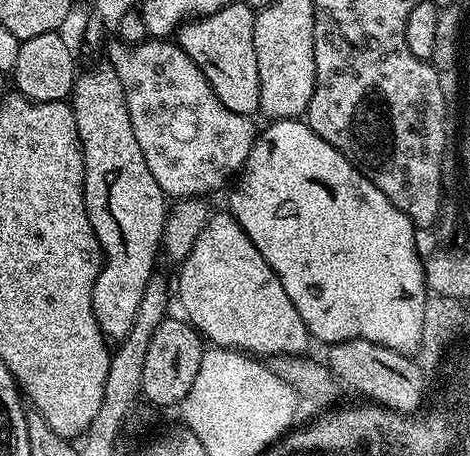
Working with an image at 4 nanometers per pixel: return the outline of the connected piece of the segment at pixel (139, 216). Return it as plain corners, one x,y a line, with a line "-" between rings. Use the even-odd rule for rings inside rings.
103,60
100,66
91,66
84,74
82,71
75,79
75,89
71,91
69,101
77,120
77,136
83,149
85,212
89,216
89,224
93,224
99,247
103,250
103,267
99,269
99,275
93,284
93,312
104,338
122,340
133,328
137,310
141,308
141,296
145,296
145,288
156,273
155,257
160,257
161,254
169,198
149,172
145,156
133,134
122,82
110,62

